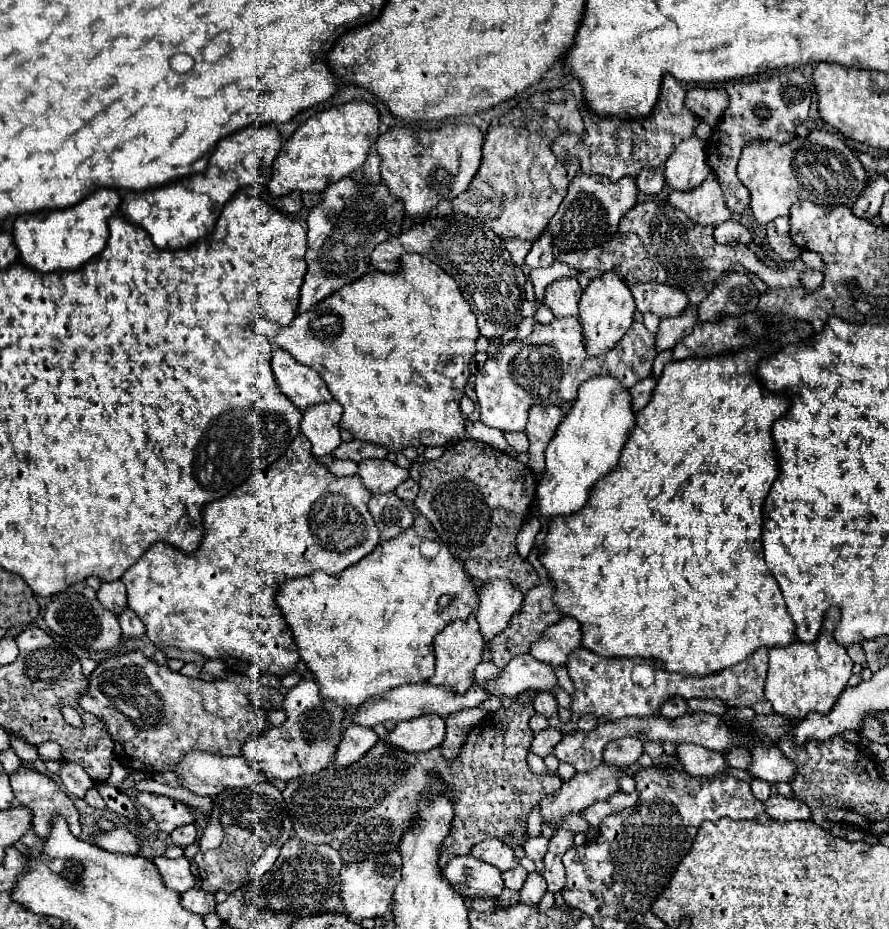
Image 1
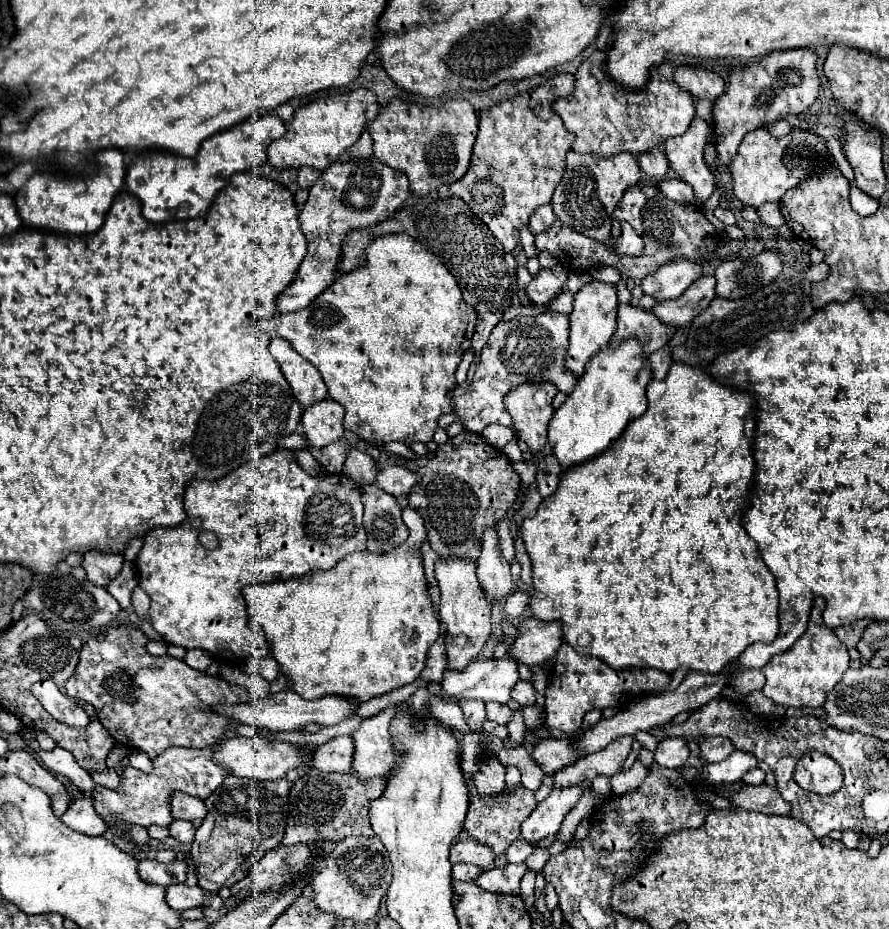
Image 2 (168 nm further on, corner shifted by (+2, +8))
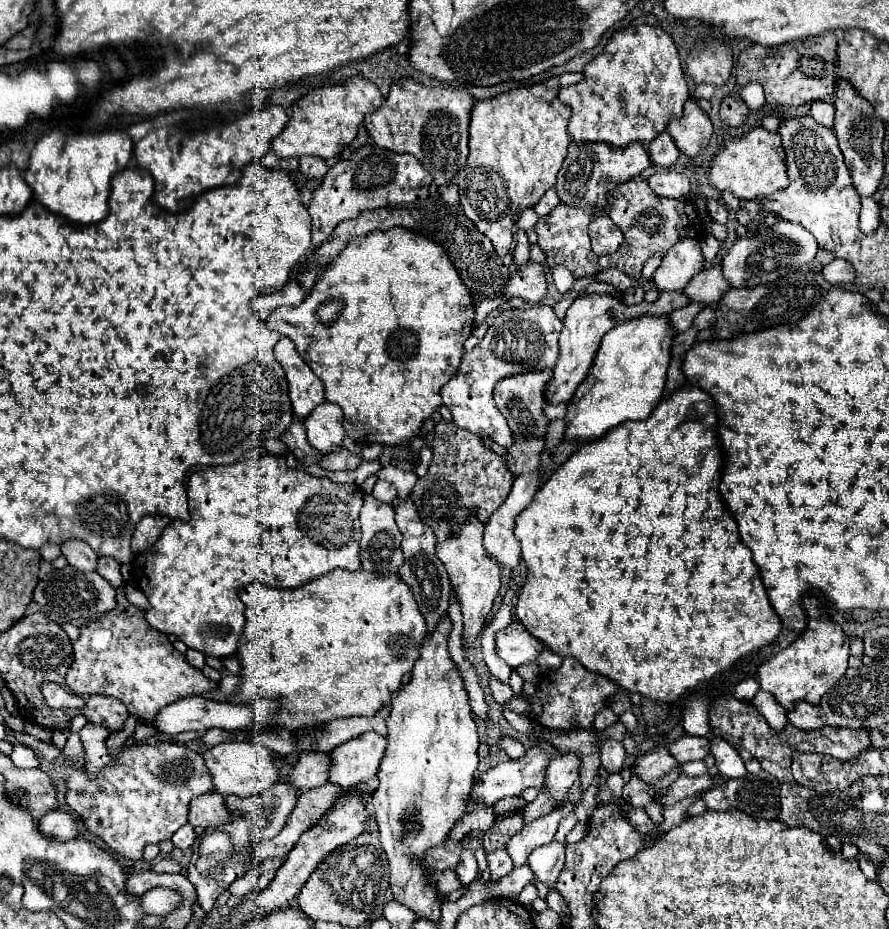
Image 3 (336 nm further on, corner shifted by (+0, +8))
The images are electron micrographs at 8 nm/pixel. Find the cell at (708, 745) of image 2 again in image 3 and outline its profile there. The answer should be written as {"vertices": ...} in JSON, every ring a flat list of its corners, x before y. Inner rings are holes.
{"vertices":[[682,735,678,741,668,745,668,753,680,765,690,763,690,761,702,761,710,753,710,741,704,741,704,737]]}

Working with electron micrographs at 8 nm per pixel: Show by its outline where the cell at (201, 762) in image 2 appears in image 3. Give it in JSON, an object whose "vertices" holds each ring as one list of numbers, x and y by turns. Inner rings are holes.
{"vertices":[[140,743,122,747,114,755,114,765,96,775,68,765,66,803,80,815,84,829,104,841,108,851,138,861,148,843,166,841,186,825,190,801,210,793,212,787,200,753,180,743]]}

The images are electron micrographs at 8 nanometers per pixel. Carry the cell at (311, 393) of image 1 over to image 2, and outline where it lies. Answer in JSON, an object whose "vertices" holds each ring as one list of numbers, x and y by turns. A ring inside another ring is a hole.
{"vertices":[[282,337,270,341,270,353,278,361,286,381,290,383,294,397,302,407,310,407,328,397,328,389,318,369,304,361]]}

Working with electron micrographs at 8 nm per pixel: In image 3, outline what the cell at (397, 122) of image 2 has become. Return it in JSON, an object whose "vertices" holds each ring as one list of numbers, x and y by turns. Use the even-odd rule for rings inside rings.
{"vertices":[[404,77,392,83,390,93,386,101,380,105,380,109,364,117,364,127,378,147,398,151,398,153,412,153,422,163,422,167,432,173,434,181,444,185,460,171,460,167,468,159,468,125,470,125,472,107,474,107,474,97,464,89,454,89,450,85,426,87,422,83,416,83,410,77]]}

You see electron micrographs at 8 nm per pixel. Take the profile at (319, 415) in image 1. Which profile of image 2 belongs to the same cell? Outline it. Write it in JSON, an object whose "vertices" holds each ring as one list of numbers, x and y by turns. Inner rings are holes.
{"vertices":[[324,399,320,403,314,403,304,409,302,413,302,427,308,441,322,449,342,437,342,419,344,419,344,407,334,399]]}

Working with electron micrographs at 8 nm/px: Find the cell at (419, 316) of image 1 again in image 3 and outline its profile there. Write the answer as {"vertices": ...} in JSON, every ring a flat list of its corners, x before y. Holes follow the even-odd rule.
{"vertices":[[392,227,388,231,370,231,364,237,356,237,352,241,348,241,348,245,340,251,340,255,322,269,316,285,312,287,312,291,306,295,306,299,300,305,298,307,278,307,278,309,274,309,266,323,268,323,270,329,274,329,280,335,290,337,294,341,296,351,302,355,302,359,308,363,308,367,324,383,324,399,340,405,340,409,344,413,344,431,350,439,364,443,364,445,366,443,398,445,398,443,414,437,414,433,418,433,422,421,426,417,430,417,434,411,438,411,438,407,442,405,440,387,446,381,450,381,454,371,458,371,458,365,460,365,460,359,462,359,462,353,464,353,464,341,468,339,468,335,472,331,474,299,472,299,468,287,458,277,450,257,446,255,446,251,438,243,434,243,426,235,414,233,410,229]]}

